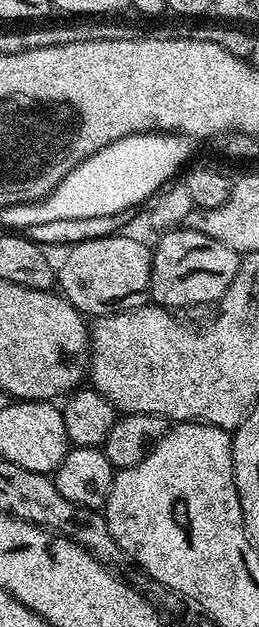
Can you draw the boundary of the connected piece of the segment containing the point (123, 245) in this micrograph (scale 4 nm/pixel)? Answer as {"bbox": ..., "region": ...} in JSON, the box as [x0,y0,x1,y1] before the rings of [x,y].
{"bbox":[55,237,152,318],"region":[[[89,237],[66,251],[61,265],[59,261],[56,266],[55,281],[65,300],[70,301],[83,315],[93,313],[94,318],[99,318],[111,313],[126,313],[128,309],[138,309],[143,304],[143,295],[149,291],[152,262],[150,246],[133,237]]]}

